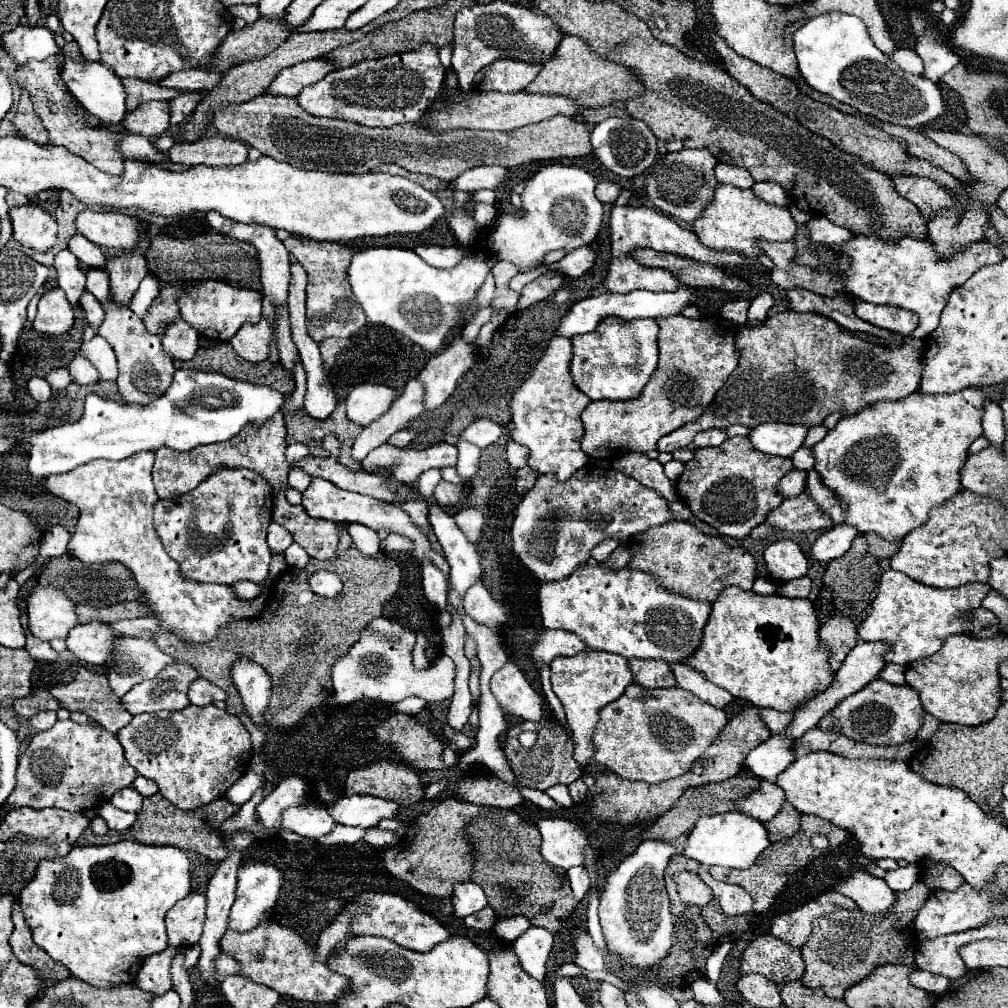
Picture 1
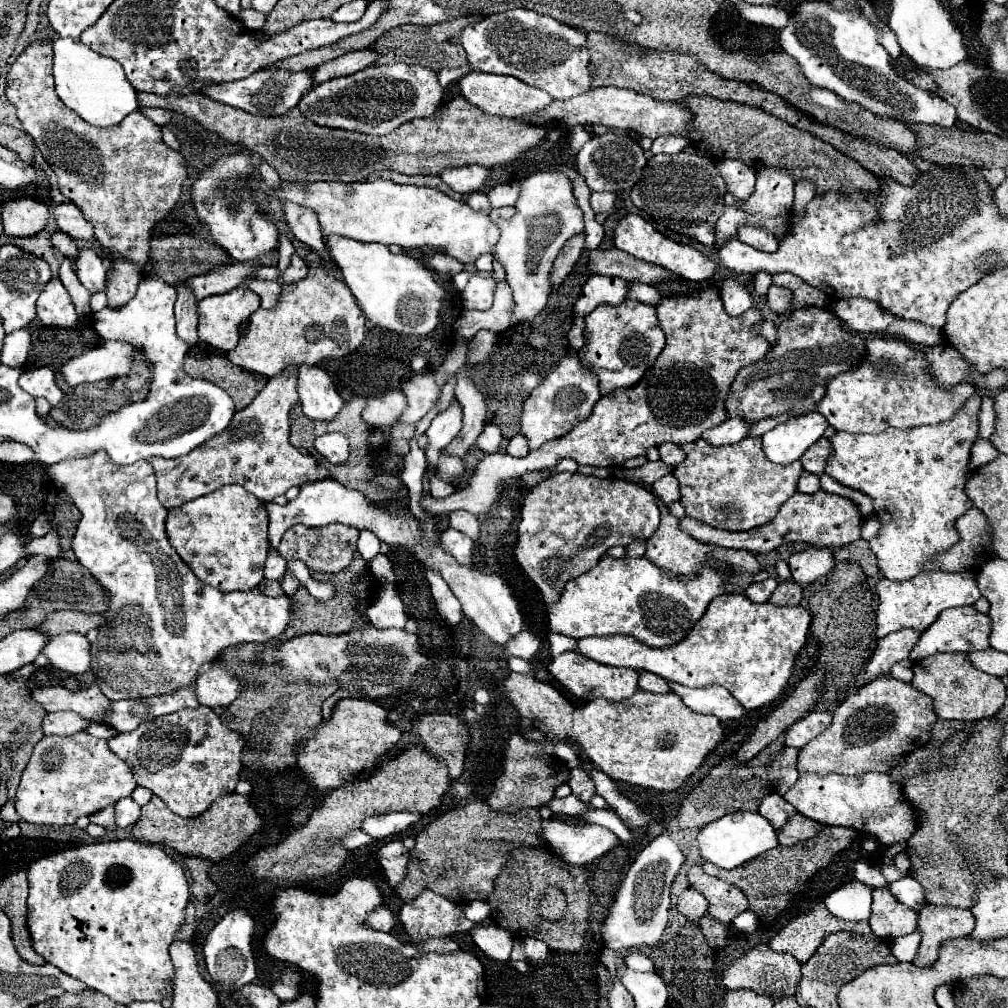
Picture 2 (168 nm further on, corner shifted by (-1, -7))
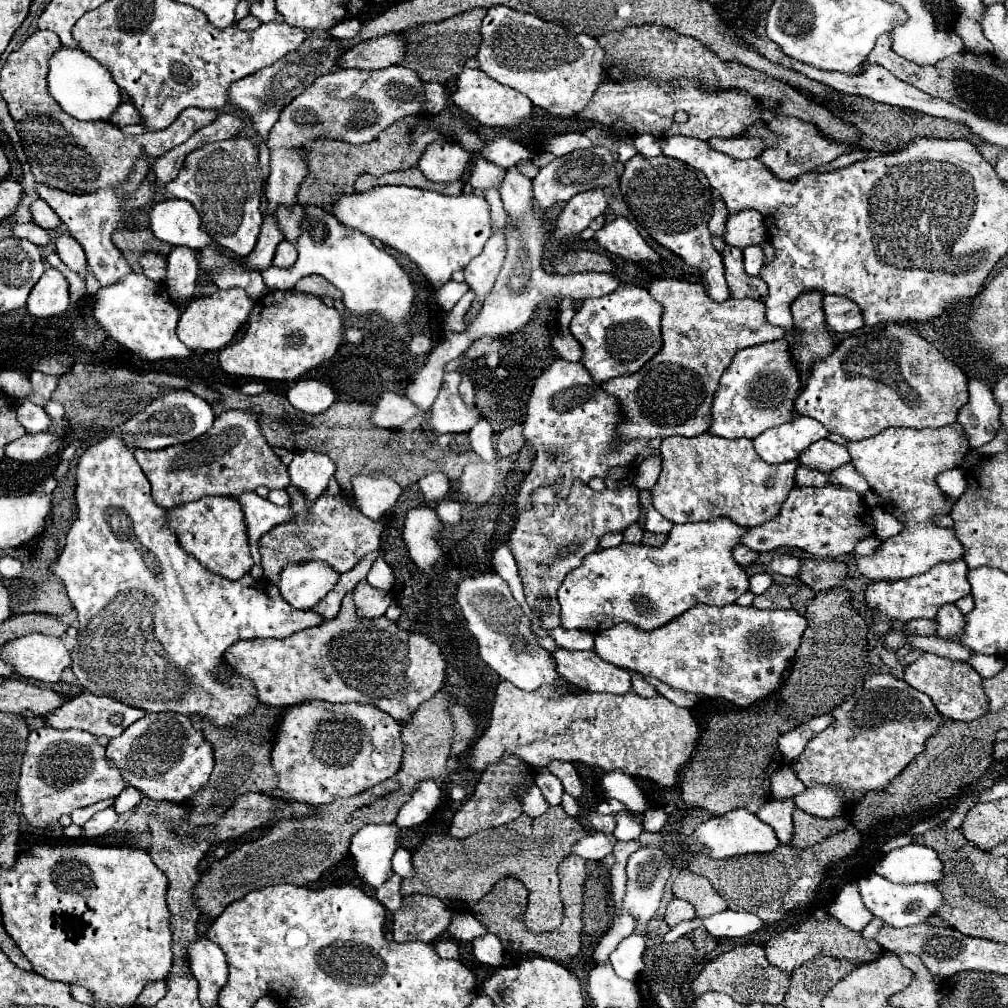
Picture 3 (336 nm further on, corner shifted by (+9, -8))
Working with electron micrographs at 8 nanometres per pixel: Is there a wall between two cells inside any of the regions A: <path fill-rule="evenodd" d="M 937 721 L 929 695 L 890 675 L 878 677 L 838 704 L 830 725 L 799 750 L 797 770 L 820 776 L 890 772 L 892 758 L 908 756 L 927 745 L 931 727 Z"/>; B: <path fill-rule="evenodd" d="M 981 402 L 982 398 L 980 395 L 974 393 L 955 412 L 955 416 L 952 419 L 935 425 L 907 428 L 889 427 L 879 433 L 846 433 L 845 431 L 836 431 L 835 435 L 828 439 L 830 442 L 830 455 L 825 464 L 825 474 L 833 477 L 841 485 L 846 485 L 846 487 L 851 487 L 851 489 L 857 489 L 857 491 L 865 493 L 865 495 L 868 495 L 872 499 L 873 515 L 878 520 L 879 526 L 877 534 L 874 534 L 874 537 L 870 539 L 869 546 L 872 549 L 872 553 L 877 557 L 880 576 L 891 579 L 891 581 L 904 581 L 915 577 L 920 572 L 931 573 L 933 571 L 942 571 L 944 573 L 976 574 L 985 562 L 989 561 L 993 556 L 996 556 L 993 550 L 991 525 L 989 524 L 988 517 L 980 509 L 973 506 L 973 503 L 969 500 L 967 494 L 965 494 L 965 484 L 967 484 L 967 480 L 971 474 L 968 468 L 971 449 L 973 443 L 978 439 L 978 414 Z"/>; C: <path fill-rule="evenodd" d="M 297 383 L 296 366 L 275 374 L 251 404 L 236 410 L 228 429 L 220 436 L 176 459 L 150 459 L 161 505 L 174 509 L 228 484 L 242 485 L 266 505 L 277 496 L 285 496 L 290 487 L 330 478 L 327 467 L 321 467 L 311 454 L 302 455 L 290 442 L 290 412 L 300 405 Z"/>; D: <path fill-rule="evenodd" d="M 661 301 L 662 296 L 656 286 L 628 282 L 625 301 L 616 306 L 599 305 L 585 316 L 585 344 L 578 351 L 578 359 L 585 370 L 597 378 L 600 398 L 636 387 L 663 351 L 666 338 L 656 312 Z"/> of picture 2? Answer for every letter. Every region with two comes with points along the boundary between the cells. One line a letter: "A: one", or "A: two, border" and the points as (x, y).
A: one
B: two, border (972, 506), (954, 522), (959, 539), (943, 551), (934, 554), (921, 566), (922, 571)
C: one
D: two, border (627, 298), (646, 302), (655, 308)

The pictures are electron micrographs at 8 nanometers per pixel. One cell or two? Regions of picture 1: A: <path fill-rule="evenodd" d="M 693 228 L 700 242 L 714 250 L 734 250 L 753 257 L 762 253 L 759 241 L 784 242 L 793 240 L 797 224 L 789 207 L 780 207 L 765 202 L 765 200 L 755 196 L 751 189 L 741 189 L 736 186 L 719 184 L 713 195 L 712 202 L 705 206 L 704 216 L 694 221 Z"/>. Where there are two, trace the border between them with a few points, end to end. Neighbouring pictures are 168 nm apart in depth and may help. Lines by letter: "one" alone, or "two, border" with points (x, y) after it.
A: one

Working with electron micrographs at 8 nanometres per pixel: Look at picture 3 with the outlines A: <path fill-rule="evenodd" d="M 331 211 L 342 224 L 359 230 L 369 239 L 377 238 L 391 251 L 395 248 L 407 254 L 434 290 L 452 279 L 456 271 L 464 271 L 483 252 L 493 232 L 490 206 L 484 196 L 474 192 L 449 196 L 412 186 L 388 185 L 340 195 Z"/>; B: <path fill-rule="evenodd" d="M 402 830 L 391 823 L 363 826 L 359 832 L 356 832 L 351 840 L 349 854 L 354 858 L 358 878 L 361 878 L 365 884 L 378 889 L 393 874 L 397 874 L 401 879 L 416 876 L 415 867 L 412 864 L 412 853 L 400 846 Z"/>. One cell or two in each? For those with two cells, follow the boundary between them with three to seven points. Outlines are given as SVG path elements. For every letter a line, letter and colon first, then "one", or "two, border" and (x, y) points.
A: one
B: two, border (400, 846), (391, 856), (391, 868), (394, 873)

